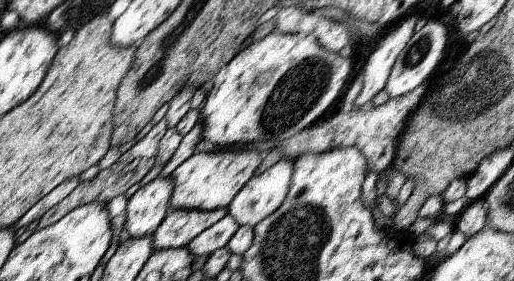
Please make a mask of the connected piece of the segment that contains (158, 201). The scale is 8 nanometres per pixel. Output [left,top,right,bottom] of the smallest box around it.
[124,177,173,237]

